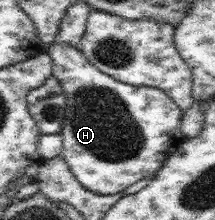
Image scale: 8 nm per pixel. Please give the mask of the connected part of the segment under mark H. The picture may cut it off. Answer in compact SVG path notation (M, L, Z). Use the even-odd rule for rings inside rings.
M51 44L47 52L52 59L53 77L58 79L66 96L61 156L86 190L101 195L116 194L137 181L152 178L168 156L187 140L180 130L183 110L164 91L117 81L88 62L80 46Z

